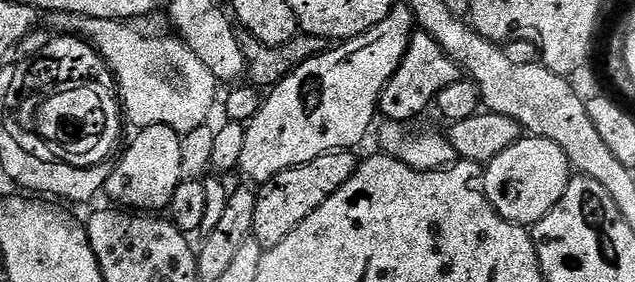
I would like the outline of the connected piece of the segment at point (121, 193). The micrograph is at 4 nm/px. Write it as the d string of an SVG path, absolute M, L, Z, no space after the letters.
M153 125L147 129L139 129L133 135L134 142L127 147L126 154L114 165L112 179L104 190L105 196L110 196L115 206L125 207L130 211L165 210L176 187L184 180L183 138L175 129L167 125Z

